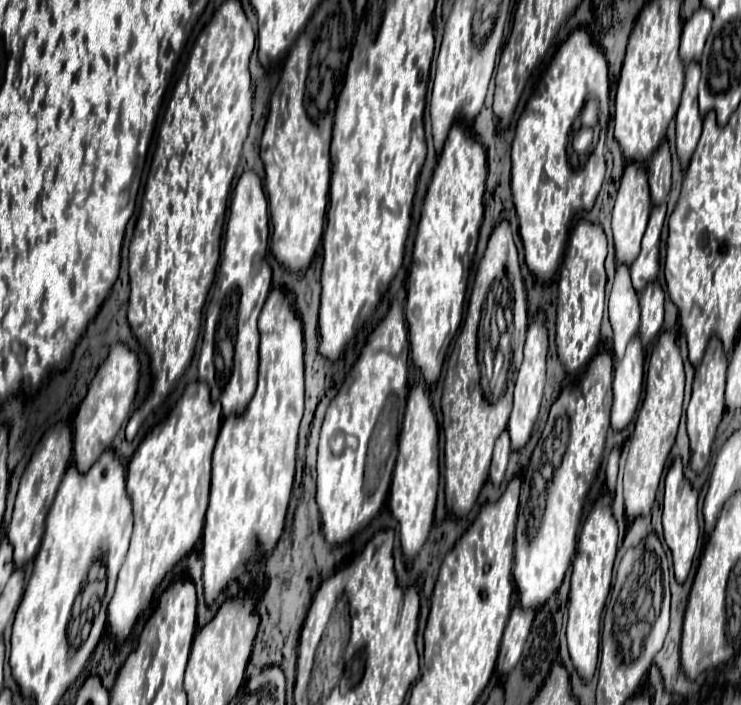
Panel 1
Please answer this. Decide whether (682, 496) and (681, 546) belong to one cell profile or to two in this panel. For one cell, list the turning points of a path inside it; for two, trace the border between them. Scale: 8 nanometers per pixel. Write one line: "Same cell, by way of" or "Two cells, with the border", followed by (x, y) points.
Same cell, by way of (676, 540)

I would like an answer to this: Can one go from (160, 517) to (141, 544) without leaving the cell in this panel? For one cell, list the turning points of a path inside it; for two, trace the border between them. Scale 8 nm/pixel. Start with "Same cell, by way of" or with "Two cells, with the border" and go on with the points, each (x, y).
Same cell, by way of (147, 540)

